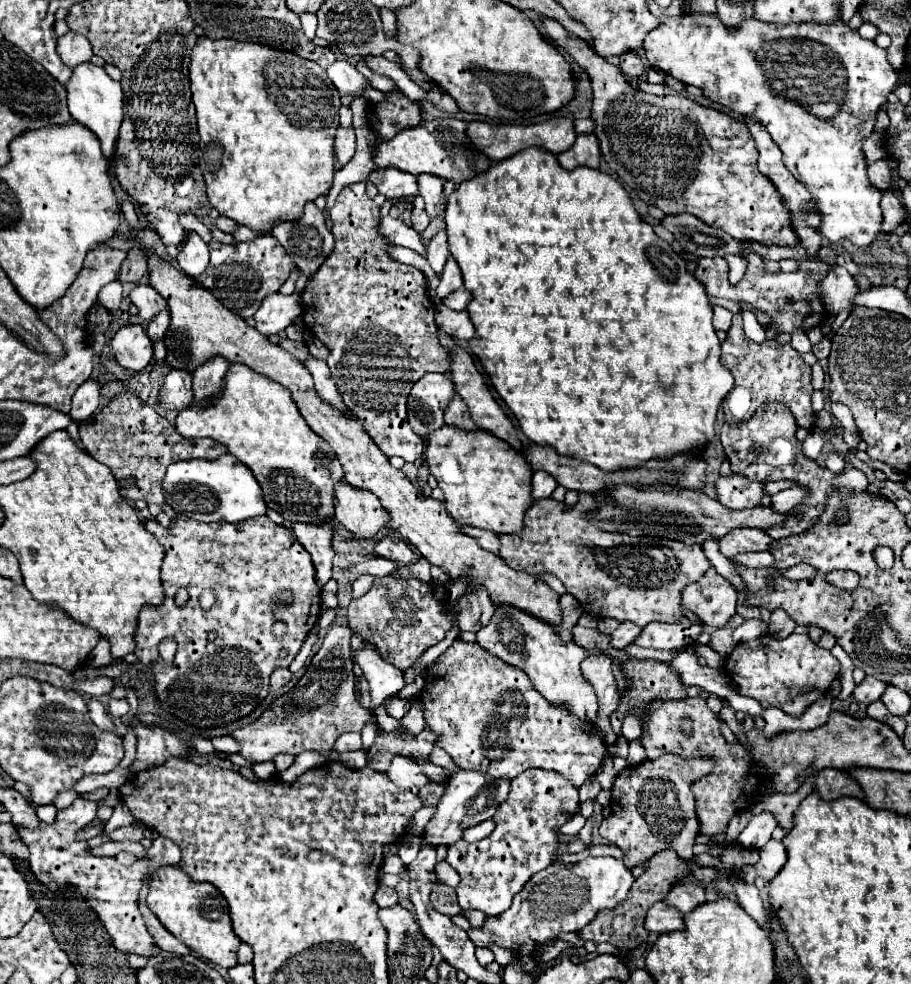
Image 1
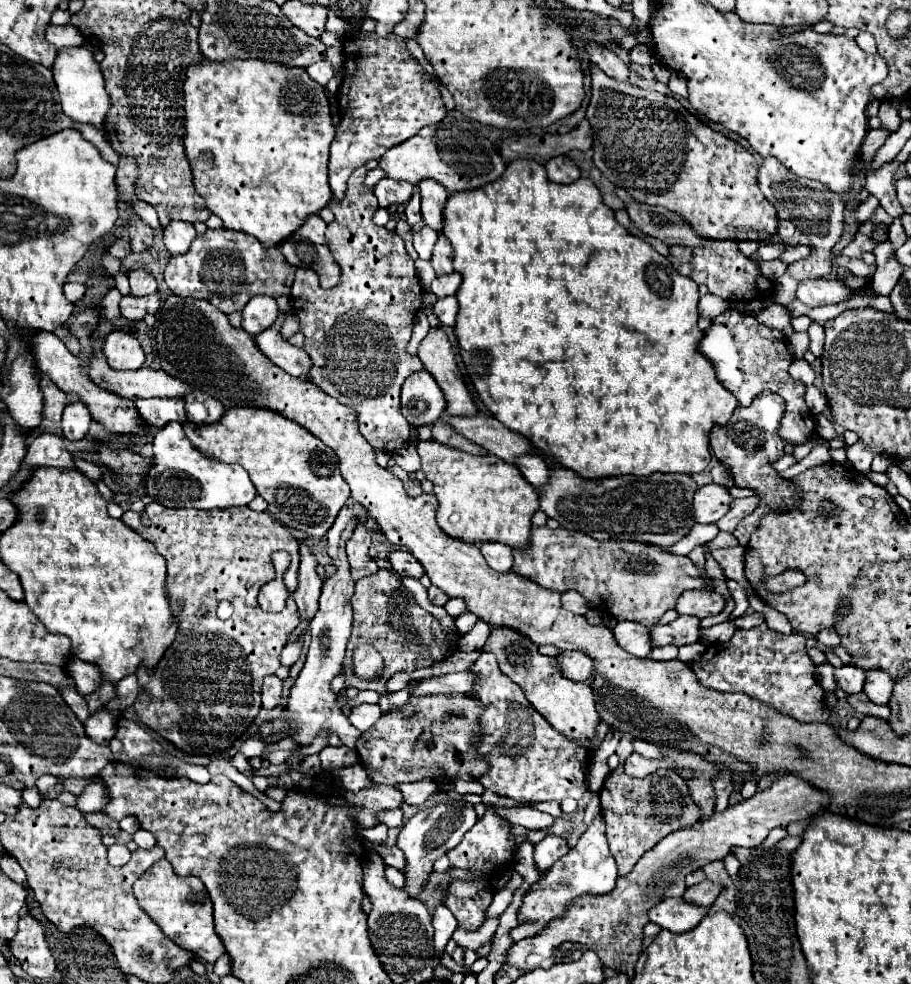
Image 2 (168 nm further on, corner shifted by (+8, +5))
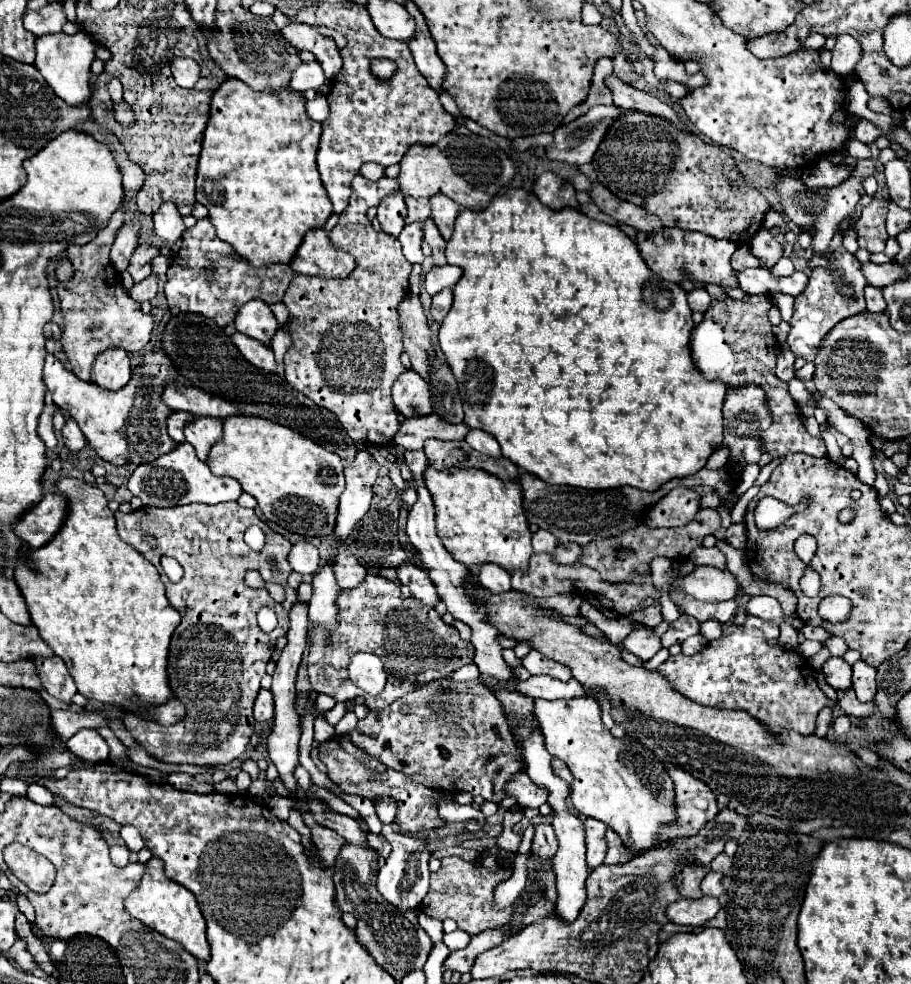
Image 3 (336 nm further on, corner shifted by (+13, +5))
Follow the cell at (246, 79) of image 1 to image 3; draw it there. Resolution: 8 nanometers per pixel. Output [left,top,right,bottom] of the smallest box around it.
[196,78,332,266]

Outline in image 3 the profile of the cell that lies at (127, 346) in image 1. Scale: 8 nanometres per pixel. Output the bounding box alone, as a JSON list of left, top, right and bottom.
[90,348,130,390]

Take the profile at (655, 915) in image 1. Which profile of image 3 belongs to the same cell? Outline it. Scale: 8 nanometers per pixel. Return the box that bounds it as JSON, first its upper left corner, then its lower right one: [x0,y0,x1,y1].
[666,896,720,926]

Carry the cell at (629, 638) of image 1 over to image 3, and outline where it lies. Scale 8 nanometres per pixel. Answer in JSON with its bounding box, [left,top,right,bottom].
[622,628,662,662]

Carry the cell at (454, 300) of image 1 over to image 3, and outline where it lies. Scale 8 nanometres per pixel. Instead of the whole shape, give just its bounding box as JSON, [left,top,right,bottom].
[424,264,462,296]

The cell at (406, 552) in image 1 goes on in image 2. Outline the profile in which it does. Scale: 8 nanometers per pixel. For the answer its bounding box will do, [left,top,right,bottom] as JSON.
[389,550,423,578]

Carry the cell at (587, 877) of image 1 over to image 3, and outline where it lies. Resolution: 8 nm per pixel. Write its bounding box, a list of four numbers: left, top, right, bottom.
[584,818,608,870]

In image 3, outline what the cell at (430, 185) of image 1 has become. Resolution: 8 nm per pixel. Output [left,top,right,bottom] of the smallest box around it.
[430,194,460,240]

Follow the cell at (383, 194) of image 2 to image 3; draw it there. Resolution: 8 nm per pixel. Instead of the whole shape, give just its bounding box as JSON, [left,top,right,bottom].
[378,194,406,236]

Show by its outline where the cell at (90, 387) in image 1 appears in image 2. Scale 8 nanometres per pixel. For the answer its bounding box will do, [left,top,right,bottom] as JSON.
[63,402,91,440]

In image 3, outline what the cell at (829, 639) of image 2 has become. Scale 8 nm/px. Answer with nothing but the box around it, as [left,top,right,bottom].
[826,636,848,656]

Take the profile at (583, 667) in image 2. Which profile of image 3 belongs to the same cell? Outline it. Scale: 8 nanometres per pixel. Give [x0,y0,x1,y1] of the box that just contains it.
[522,650,572,682]

